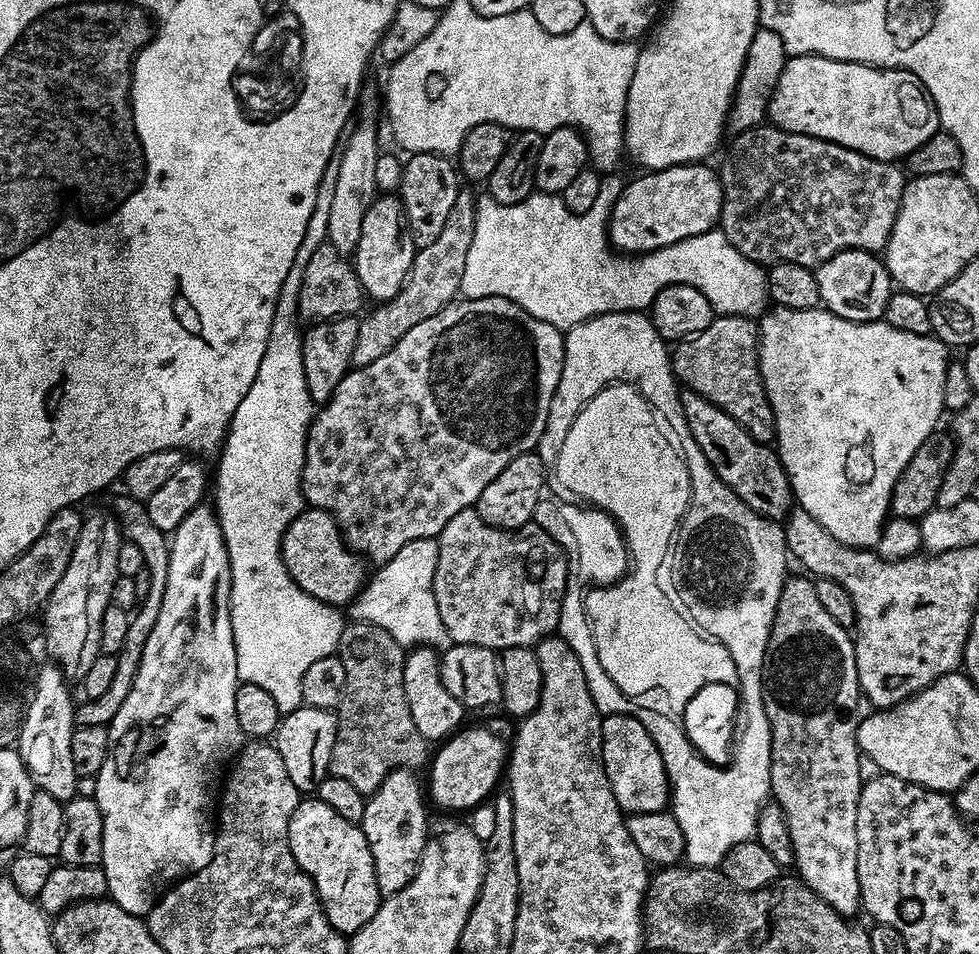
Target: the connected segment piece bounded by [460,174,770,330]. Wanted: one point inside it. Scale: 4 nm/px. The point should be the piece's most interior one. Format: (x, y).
(557, 264)

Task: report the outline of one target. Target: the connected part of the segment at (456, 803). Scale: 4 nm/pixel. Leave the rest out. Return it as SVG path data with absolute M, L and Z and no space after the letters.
M487 727L467 728L457 731L443 745L445 748L437 754L436 761L435 756L431 761L432 796L444 808L472 808L482 803L488 795L493 795L492 787L506 768L505 741L494 738Z

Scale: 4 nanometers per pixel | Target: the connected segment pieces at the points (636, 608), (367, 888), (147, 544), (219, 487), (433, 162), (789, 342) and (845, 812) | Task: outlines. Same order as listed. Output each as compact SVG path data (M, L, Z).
M609 384L584 404L578 418L574 418L555 466L569 488L596 500L620 517L632 544L633 570L627 580L619 587L596 592L588 604L596 625L594 646L598 650L598 662L602 662L602 667L606 669L606 674L610 674L618 690L628 696L632 692L640 692L646 697L654 694L656 684L664 684L664 688L672 692L672 700L684 700L684 696L693 697L706 682L738 685L738 670L734 666L734 658L730 658L730 650L726 650L722 642L705 636L692 623L684 611L684 603L680 601L675 579L669 569L668 572L664 569L667 560L669 563L680 521L688 508L690 480L684 458L662 444L664 440L652 423L649 411L644 396L631 384Z
M304 798L290 818L288 837L290 850L298 866L311 878L312 884L316 887L316 893L330 926L345 934L362 930L362 926L366 926L366 922L374 918L382 897L378 890L378 882L374 878L374 858L370 858L370 846L359 824L346 822L346 818L334 814L334 810L330 810L330 806L326 806L326 802L322 802L319 798Z
M120 494L116 500L114 515L120 522L123 539L142 550L144 569L150 572L150 591L146 598L139 601L138 607L130 615L130 626L126 630L126 638L122 642L122 650L115 656L118 671L107 690L97 700L85 699L84 704L77 703L76 722L79 726L107 726L111 724L114 714L118 714L122 702L130 695L134 686L134 678L138 674L138 666L142 662L142 650L146 650L146 638L150 638L150 630L154 630L154 622L158 622L158 610L162 610L162 594L166 594L166 578L170 574L170 550L172 545L169 537L158 526L150 514L146 514L146 503L136 500L127 494Z
M321 198L314 202L310 222L306 222L306 238L302 238L302 246L298 246L296 267L290 270L290 274L286 274L286 282L282 282L264 361L262 366L258 366L254 386L250 386L246 398L238 402L238 410L234 410L234 418L228 424L228 434L218 452L220 465L217 466L216 472L214 468L214 511L222 526L230 558L230 626L234 634L236 675L245 684L257 684L262 686L262 690L267 690L274 702L278 702L278 710L282 714L292 712L304 704L302 677L305 676L306 670L310 670L310 662L337 655L346 623L346 616L340 613L343 611L339 607L323 604L318 598L306 594L306 590L302 590L298 582L290 578L284 559L280 556L282 534L286 526L290 526L290 522L294 522L294 518L306 507L300 483L308 428L314 415L314 405L306 390L306 370L302 370L304 341L301 329L296 329L298 298L306 262L310 262L310 254L314 254L314 250L318 250L318 246L327 239L328 202L327 199Z
M417 152L407 159L403 161L398 195L406 210L410 238L416 243L417 249L421 249L430 246L430 242L442 234L442 226L446 226L446 217L454 206L454 198L462 191L462 184L458 179L457 165L447 155Z
M821 306L810 310L790 310L789 308L773 307L765 311L758 320L758 347L760 349L760 377L764 380L764 389L774 414L776 438L774 448L780 455L782 466L788 475L788 485L792 487L795 503L814 518L838 542L851 548L875 549L876 543L884 530L886 521L892 510L892 491L910 458L914 458L914 450L926 442L932 433L937 431L940 415L945 415L944 391L946 390L946 374L950 363L949 345L937 340L935 335L906 334L906 330L894 330L884 319L870 322L854 322L829 312Z
M789 575L785 579L778 598L778 606L774 614L774 626L770 630L770 638L766 646L764 655L764 665L762 666L762 678L764 679L764 709L766 718L770 722L772 731L772 765L770 766L770 778L772 779L771 795L775 802L780 804L785 814L786 826L789 828L790 842L793 844L794 868L800 872L799 879L803 880L805 886L814 890L822 902L834 906L849 918L855 917L855 912L861 911L860 887L858 886L858 794L862 783L860 776L860 760L862 753L856 745L856 727L860 725L862 712L859 712L862 705L862 693L858 682L858 666L856 665L856 645L849 629L844 628L830 616L829 611L824 610L815 593L814 583L807 575Z

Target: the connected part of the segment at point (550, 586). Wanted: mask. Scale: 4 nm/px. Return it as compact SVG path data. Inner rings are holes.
M475 507L462 510L446 522L438 537L438 566L434 570L434 602L442 614L452 644L473 644L493 650L531 648L560 626L563 592L567 582L567 558L554 538L535 522L520 528L495 528L485 522Z

